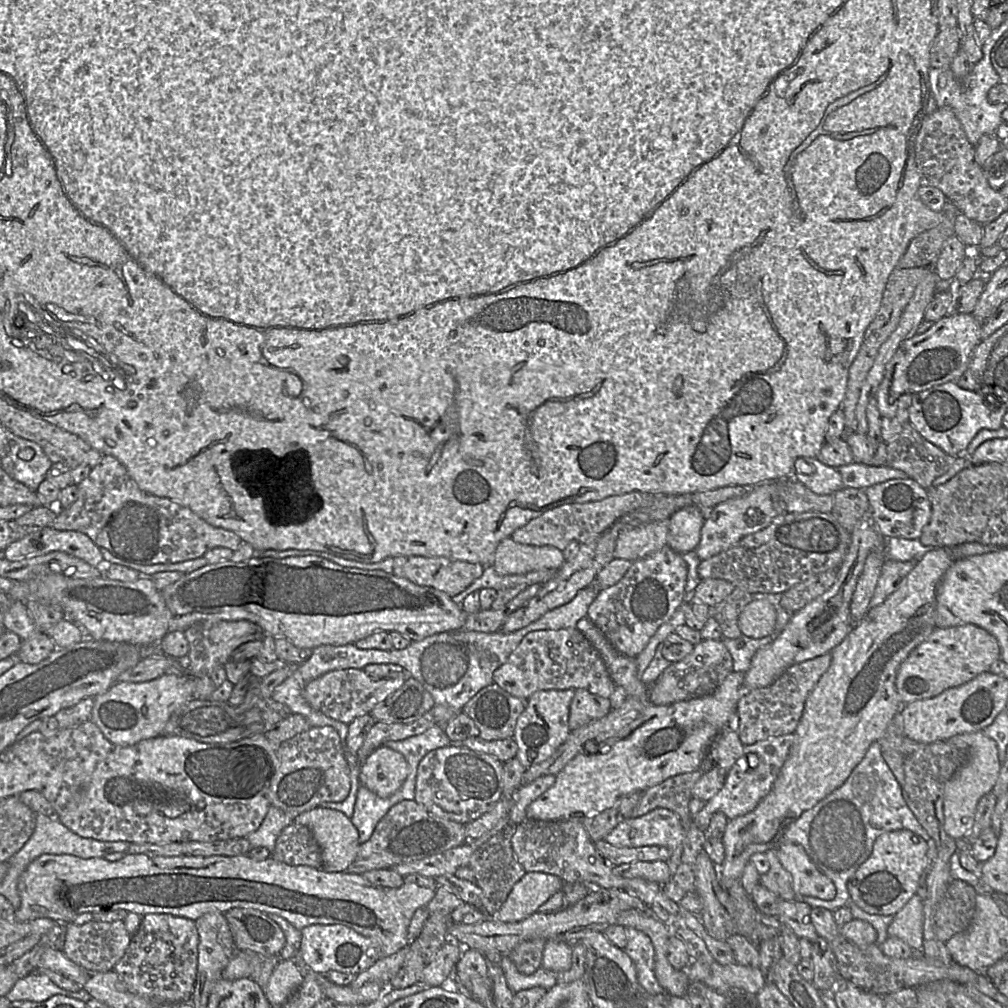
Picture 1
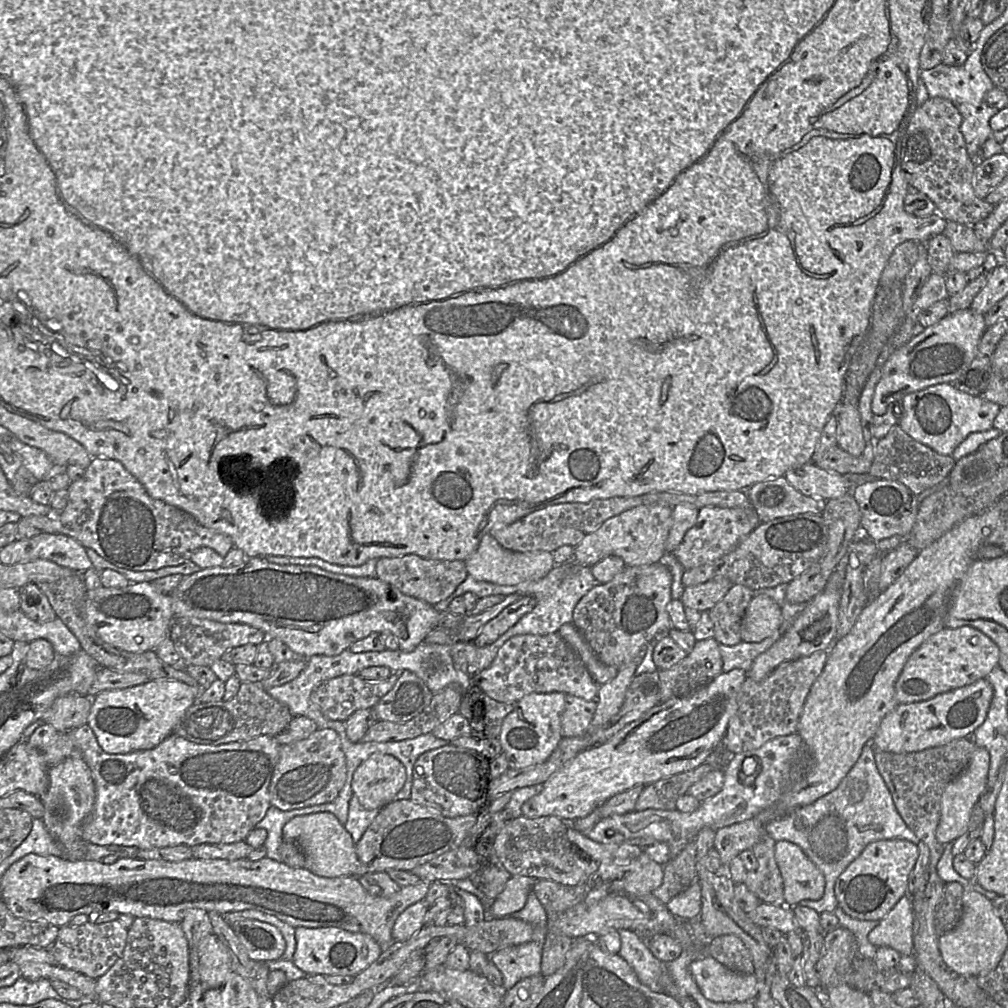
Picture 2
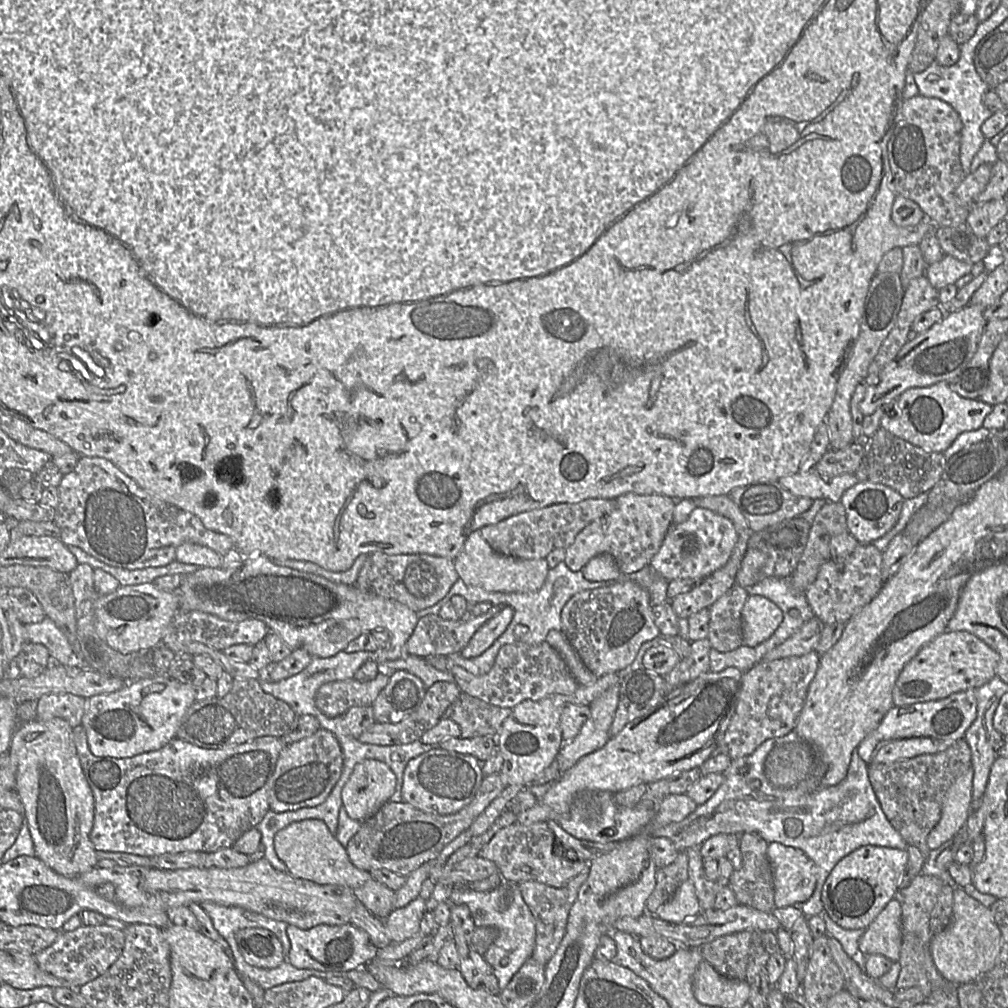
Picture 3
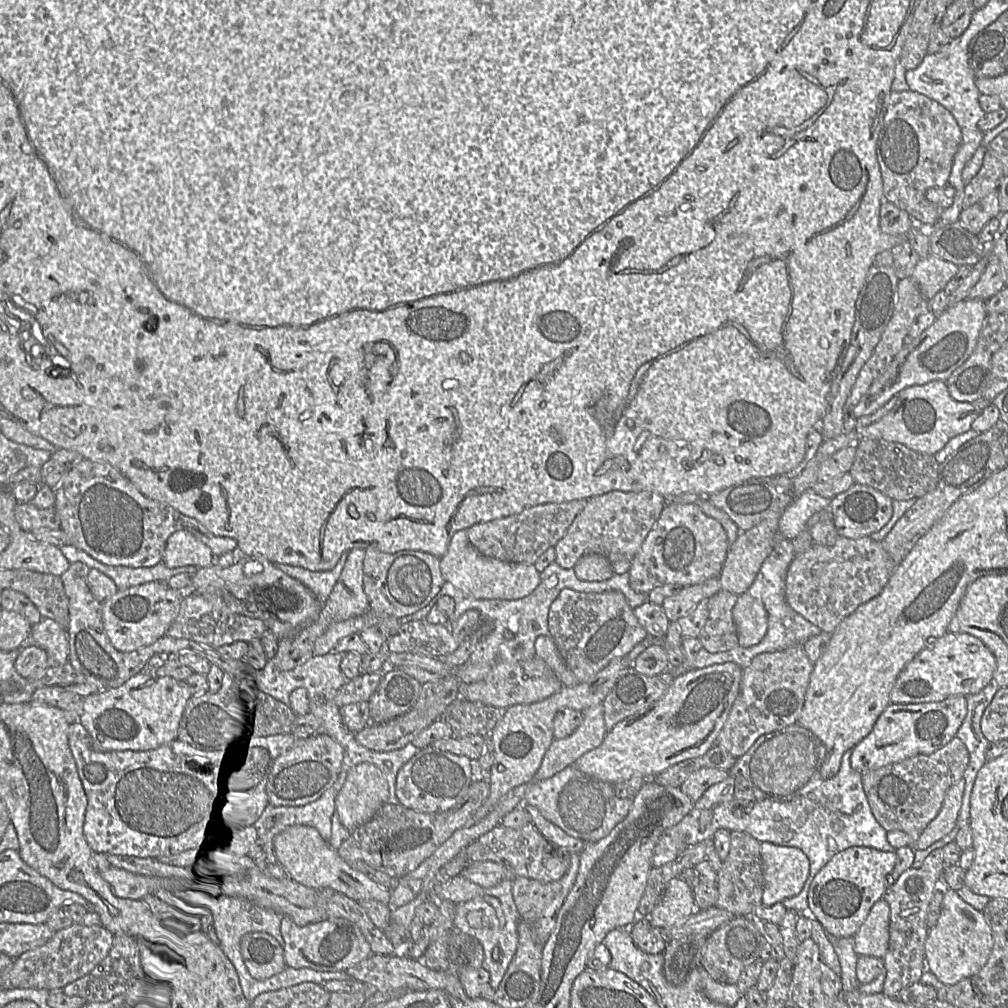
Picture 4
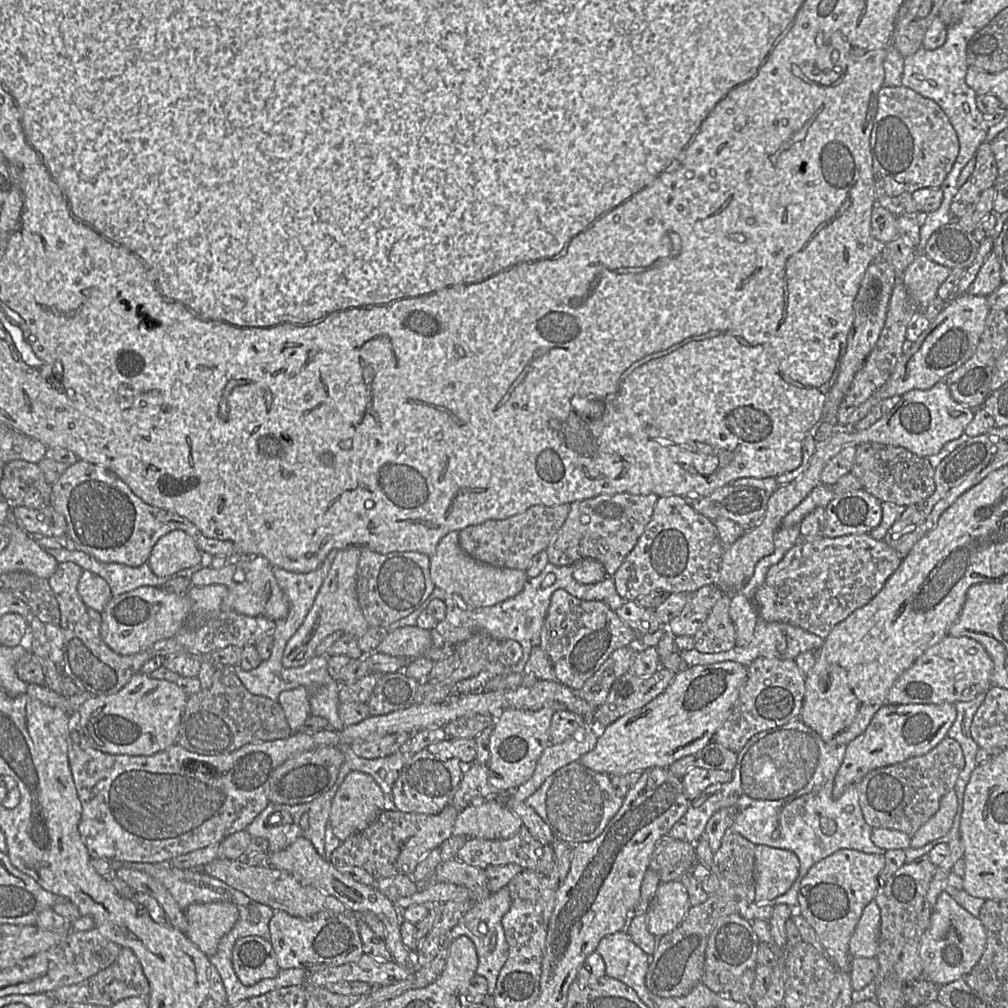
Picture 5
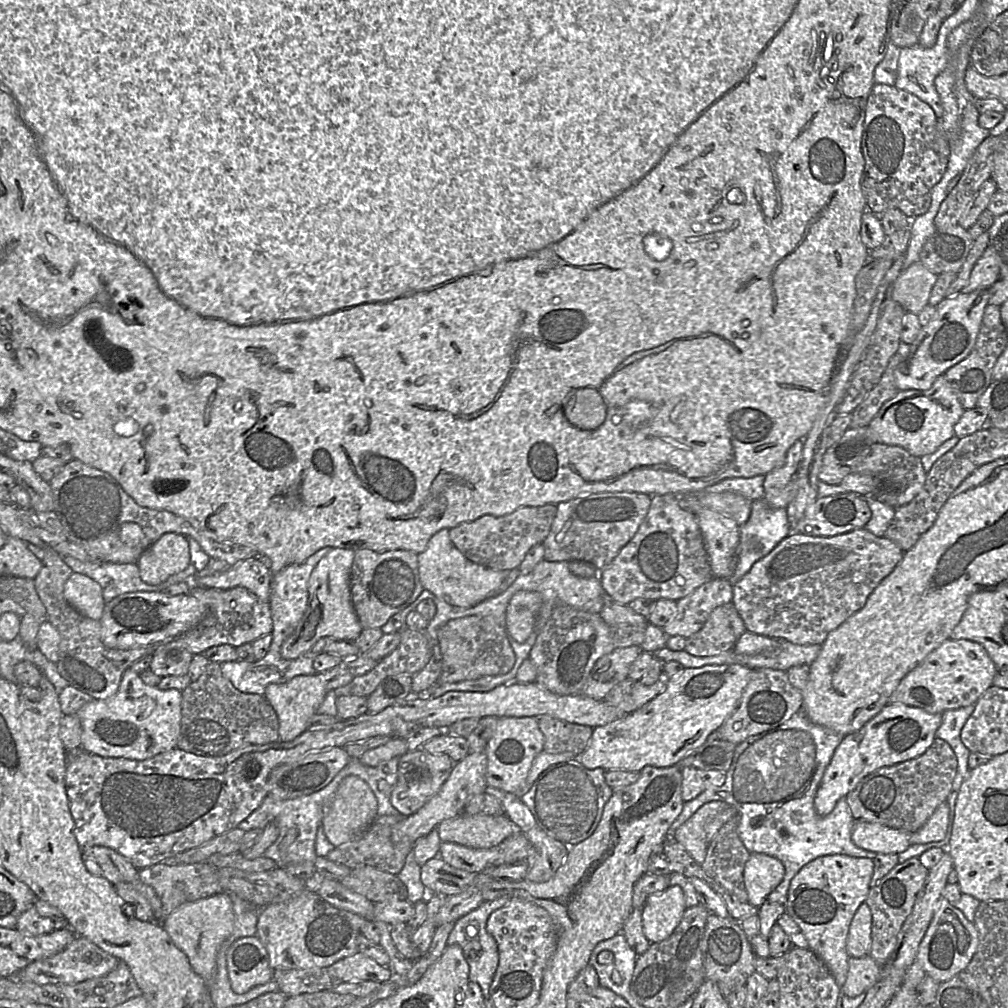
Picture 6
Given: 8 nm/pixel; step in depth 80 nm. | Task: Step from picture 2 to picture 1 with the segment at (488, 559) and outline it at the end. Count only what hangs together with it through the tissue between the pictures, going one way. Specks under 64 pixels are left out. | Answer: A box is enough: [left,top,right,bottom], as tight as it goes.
[492,537,565,575]

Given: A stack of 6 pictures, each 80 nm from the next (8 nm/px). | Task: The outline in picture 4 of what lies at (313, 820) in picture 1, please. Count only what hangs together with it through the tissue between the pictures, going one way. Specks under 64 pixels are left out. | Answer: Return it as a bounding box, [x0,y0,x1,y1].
[274,825,391,905]

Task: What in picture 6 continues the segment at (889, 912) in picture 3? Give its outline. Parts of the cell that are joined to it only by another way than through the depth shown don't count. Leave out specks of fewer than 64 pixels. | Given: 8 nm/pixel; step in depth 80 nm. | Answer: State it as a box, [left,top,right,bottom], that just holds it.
[847,903,872,958]

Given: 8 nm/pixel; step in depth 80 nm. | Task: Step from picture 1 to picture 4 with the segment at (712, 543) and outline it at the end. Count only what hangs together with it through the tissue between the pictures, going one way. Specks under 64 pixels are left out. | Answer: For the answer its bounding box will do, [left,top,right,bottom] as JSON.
[628,500,729,594]

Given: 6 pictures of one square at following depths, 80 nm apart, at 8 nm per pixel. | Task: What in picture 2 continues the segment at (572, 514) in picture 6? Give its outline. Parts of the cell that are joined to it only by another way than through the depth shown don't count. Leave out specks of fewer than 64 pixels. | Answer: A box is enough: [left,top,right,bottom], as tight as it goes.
[572,505,672,567]

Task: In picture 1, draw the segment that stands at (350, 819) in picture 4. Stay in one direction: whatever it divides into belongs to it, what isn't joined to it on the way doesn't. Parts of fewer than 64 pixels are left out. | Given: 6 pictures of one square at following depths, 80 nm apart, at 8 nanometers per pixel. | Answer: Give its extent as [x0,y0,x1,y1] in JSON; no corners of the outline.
[359,745,408,798]

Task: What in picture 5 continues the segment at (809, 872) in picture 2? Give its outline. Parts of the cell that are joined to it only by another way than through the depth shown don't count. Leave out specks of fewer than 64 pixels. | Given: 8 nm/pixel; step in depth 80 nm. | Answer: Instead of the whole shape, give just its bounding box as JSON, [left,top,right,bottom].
[754,845,799,905]

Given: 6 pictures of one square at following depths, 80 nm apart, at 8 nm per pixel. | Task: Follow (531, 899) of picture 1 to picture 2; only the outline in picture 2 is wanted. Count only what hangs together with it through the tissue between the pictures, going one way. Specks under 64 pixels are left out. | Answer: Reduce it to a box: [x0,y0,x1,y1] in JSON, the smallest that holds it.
[490,876,537,919]

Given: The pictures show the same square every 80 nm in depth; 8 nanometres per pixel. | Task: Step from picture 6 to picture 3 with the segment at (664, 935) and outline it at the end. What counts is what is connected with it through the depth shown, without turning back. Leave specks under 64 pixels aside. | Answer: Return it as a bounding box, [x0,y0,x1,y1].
[654,880,700,923]

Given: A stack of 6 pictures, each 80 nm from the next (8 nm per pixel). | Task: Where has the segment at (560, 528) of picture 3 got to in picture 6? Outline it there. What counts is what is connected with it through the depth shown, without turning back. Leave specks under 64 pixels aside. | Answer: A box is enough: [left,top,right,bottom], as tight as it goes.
[449,506,557,571]

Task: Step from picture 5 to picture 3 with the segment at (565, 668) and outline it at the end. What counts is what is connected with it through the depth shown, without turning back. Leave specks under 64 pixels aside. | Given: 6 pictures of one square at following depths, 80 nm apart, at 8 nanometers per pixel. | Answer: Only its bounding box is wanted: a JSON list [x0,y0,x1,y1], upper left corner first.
[561,579,660,677]

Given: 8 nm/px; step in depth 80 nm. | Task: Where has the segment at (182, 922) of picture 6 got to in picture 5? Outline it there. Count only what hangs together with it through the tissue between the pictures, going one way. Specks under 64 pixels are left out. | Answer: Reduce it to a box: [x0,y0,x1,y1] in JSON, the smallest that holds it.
[184,902,238,957]

